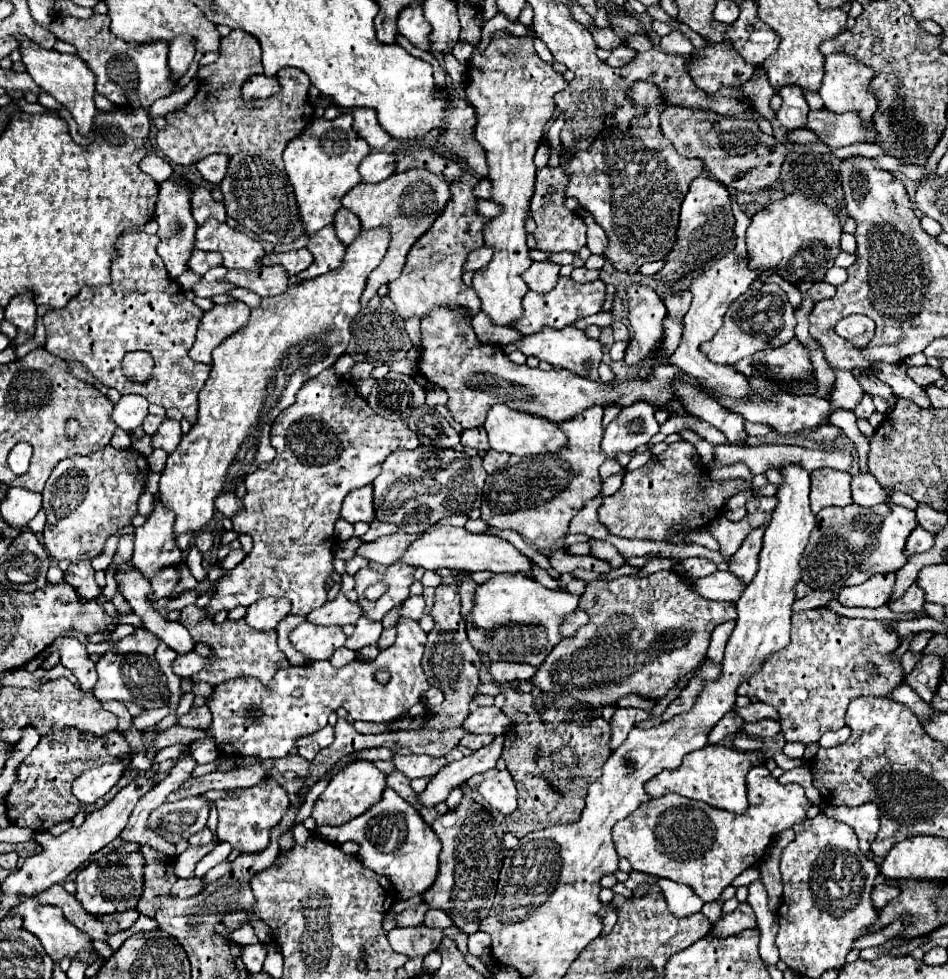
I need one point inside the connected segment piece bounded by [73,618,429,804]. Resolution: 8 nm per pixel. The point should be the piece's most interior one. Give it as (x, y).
(253, 719)

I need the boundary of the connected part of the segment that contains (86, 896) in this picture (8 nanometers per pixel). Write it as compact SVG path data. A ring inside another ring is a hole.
M131 852L131 854L119 856L117 864L109 862L105 868L93 862L87 868L79 870L75 884L77 884L75 898L89 914L113 914L113 912L125 912L129 908L135 908L143 888L143 856L137 852Z

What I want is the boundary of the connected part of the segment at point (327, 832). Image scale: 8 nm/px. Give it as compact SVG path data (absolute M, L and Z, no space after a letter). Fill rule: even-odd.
M385 788L381 800L361 816L349 820L343 826L321 826L317 828L317 834L331 844L343 844L347 840L357 842L357 858L361 860L361 864L377 874L387 876L393 882L399 898L403 900L423 894L437 878L441 852L439 838L435 836L431 826L425 824L421 814L391 788Z

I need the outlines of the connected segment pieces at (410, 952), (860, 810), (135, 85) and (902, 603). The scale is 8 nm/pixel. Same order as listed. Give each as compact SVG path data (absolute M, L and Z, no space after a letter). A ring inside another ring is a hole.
M413 926L413 928L393 928L387 938L389 944L395 952L405 954L407 958L415 956L427 956L429 952L437 950L443 938L443 932L437 928L427 928L427 926Z
M863 804L857 808L827 806L823 814L851 826L859 838L861 852L863 854L869 852L869 846L875 840L877 830L879 830L879 808L877 808L877 804Z
M93 14L89 20L55 16L51 32L57 40L69 42L79 50L79 56L95 74L97 92L119 108L149 108L155 100L173 94L177 86L177 82L171 80L171 68L167 68L169 42L157 40L151 44L131 44L119 40L109 30L109 16Z
M913 584L911 588L907 588L905 596L901 596L899 600L891 602L889 608L893 612L925 612L923 610L923 604L925 604L925 596L923 596L923 590L917 588L917 584Z

